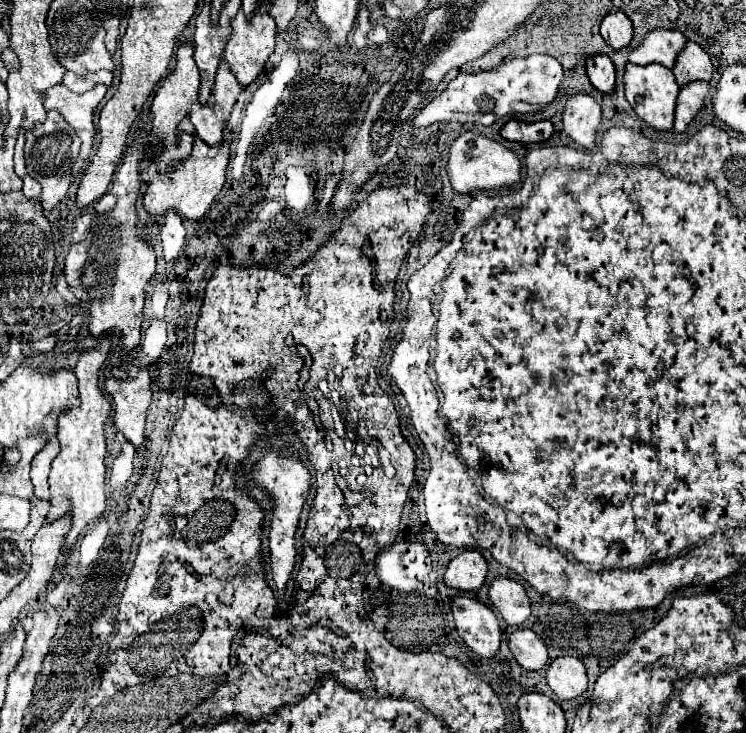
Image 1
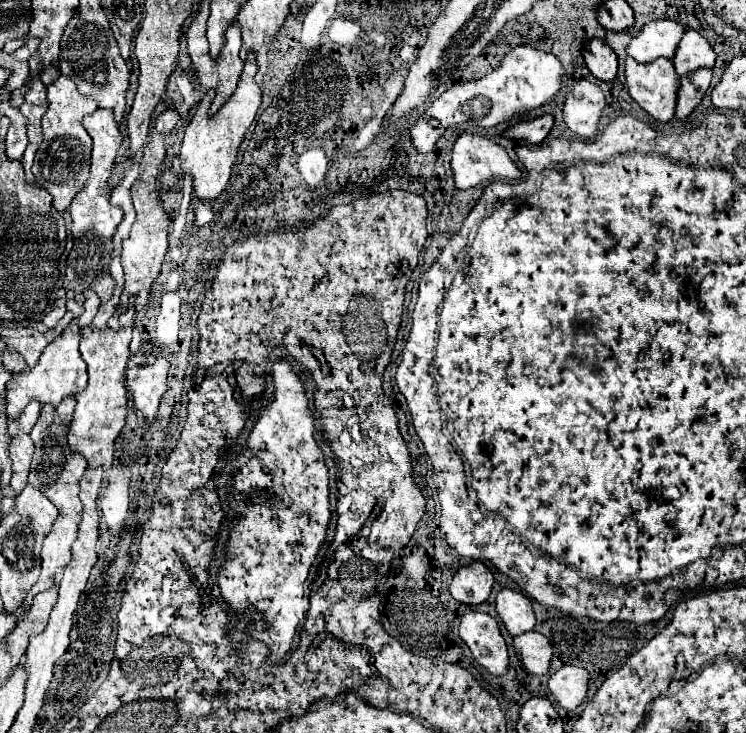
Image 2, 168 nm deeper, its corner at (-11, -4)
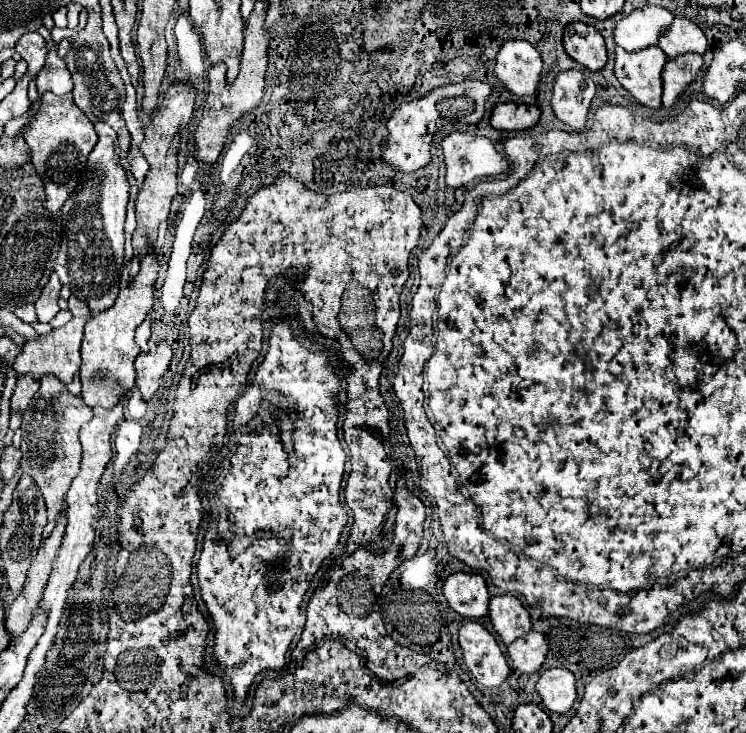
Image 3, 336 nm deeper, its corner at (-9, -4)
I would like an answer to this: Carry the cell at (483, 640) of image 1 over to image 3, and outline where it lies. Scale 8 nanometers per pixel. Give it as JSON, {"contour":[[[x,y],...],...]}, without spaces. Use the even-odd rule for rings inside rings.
{"contour":[[[465,622],[459,628],[459,644],[467,668],[483,686],[495,688],[509,676],[509,666],[499,642],[481,622]]]}

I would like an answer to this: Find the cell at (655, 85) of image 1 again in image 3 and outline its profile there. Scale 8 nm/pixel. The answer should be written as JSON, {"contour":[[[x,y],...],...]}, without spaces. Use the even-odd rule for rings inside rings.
{"contour":[[[617,46],[615,54],[615,76],[621,86],[633,94],[633,98],[653,110],[661,108],[663,80],[661,72],[667,64],[667,58],[659,46],[651,46],[649,50],[639,50],[637,54],[629,54]]]}

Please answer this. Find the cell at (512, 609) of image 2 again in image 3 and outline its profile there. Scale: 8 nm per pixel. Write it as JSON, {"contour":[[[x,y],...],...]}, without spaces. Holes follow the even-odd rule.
{"contour":[[[501,594],[491,598],[489,618],[493,622],[495,632],[501,636],[505,644],[511,644],[513,640],[531,630],[531,618],[527,608],[517,596],[511,594]]]}

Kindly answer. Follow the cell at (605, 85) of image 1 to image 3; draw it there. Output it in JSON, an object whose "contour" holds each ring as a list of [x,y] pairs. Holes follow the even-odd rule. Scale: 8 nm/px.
{"contour":[[[583,22],[569,24],[563,34],[563,46],[573,60],[591,72],[599,72],[607,64],[605,38],[593,26],[587,26]]]}

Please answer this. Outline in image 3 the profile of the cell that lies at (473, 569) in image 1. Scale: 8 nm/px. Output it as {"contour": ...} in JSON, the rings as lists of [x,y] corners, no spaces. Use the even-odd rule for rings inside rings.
{"contour":[[[457,572],[445,580],[443,594],[449,606],[463,618],[483,618],[489,606],[485,578],[475,572]]]}

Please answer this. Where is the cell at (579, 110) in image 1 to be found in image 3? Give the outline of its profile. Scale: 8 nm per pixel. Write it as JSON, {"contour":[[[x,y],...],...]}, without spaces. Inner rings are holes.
{"contour":[[[567,70],[557,76],[553,86],[551,106],[555,116],[571,126],[573,130],[583,130],[587,124],[587,114],[591,100],[597,94],[597,86],[579,70]]]}

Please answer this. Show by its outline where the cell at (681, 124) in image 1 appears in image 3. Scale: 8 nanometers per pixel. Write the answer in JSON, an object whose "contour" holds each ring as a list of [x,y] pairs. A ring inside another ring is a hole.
{"contour":[[[685,54],[685,58],[667,60],[663,72],[663,106],[673,108],[675,100],[689,88],[701,72],[703,58],[699,54]]]}

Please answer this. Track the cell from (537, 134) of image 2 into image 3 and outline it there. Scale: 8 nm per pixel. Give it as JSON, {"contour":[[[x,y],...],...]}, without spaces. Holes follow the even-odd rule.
{"contour":[[[497,104],[493,108],[491,126],[495,130],[529,130],[541,118],[539,106],[525,104]]]}

